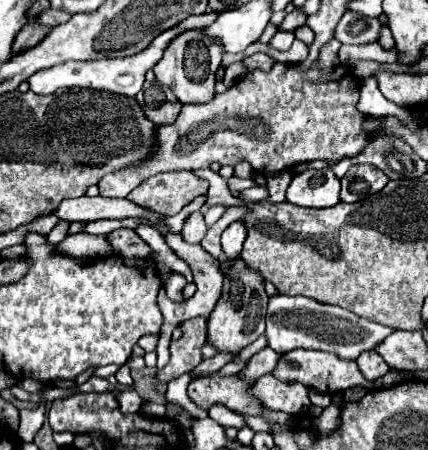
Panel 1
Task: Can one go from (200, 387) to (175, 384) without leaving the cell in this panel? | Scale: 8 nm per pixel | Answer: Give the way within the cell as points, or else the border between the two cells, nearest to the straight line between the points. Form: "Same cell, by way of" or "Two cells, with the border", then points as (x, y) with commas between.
Two cells, with the border (198, 376), (195, 380), (191, 380), (188, 386), (189, 398), (197, 406), (208, 411)

